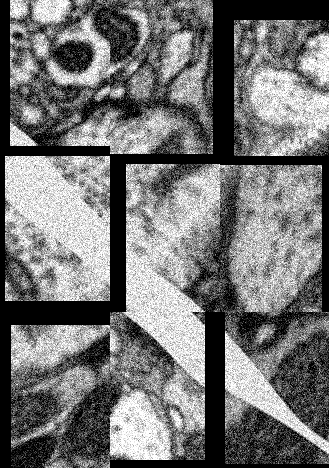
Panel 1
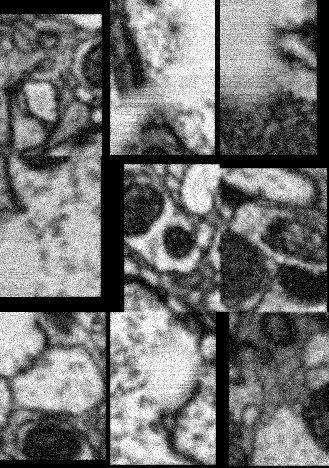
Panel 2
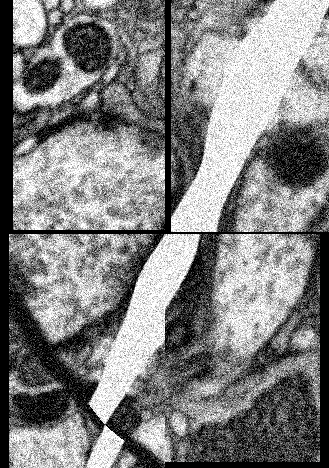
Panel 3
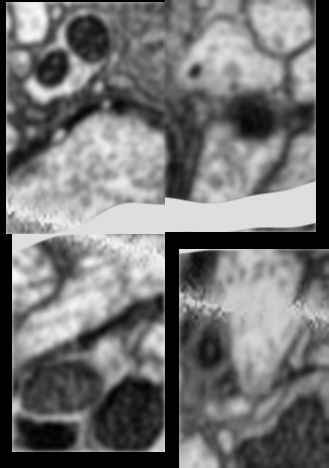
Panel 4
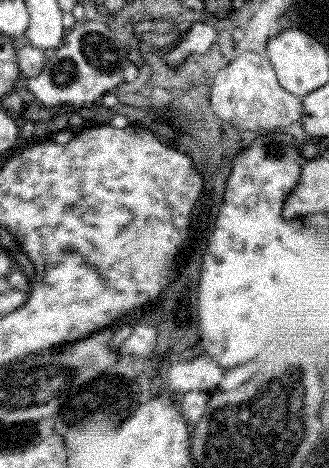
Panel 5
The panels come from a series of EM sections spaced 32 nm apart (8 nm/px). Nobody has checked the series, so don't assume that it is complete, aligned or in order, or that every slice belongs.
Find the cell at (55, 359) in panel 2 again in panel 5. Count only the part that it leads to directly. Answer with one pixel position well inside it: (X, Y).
(247, 95)

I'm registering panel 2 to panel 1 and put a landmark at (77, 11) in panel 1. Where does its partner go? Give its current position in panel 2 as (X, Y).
(176, 196)

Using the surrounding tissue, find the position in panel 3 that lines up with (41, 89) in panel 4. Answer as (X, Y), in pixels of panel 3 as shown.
(25, 94)

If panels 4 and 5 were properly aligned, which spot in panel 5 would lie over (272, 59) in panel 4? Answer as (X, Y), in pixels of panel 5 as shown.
(292, 96)

